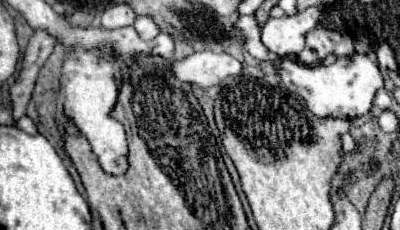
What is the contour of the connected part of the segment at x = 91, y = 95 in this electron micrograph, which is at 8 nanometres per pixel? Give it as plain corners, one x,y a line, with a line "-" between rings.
75,48
71,50
71,54
65,56
63,66
61,66
61,78
59,78
65,118
87,138
93,154
99,160
99,166
107,174
115,174
115,176
125,174
129,168
125,128
119,120
111,118
111,110
115,108
119,88
121,88
123,66
125,66
123,62
113,62
95,52

